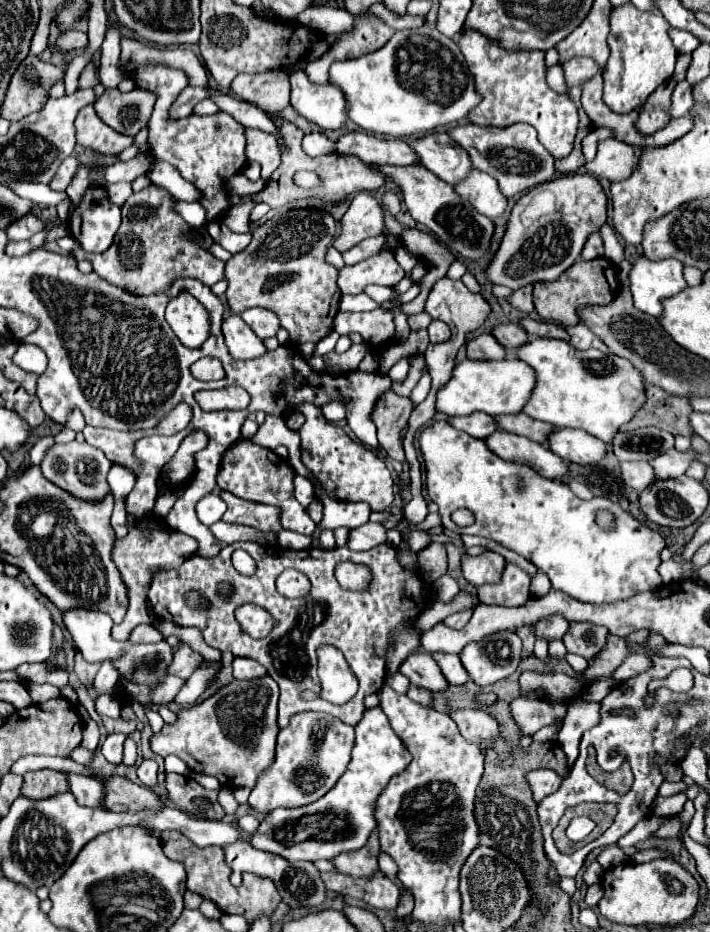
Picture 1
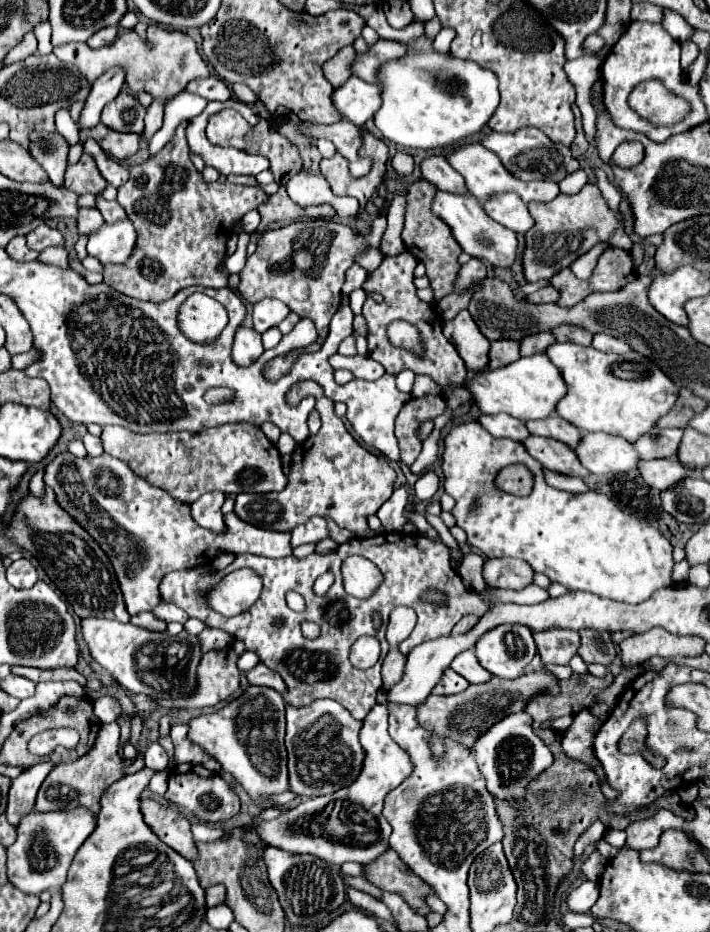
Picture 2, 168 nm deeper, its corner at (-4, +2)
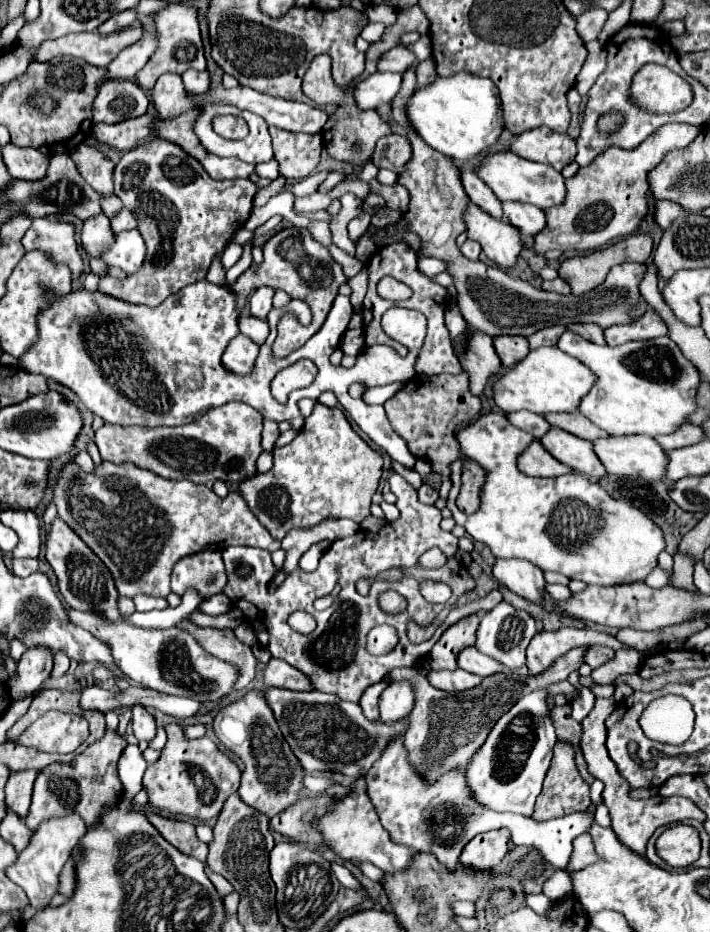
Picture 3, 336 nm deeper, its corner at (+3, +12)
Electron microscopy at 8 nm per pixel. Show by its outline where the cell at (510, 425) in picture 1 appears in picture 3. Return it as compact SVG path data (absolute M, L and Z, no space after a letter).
M547 413L543 415L547 417L547 423L551 427L557 427L557 429L563 429L575 437L581 437L581 439L587 439L587 441L593 441L597 437L605 437L605 431L599 429L597 425L593 425L587 417L583 417L581 413Z

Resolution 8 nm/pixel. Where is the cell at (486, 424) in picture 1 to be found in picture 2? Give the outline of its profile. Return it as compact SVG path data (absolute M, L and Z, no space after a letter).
M500 413L500 415L482 415L478 421L482 421L482 427L486 427L494 437L514 435L514 437L508 437L508 439L514 439L514 441L526 439L526 437L518 437L518 435L528 435L530 437L530 431L526 429L524 421L514 419L512 415L506 415L506 413Z

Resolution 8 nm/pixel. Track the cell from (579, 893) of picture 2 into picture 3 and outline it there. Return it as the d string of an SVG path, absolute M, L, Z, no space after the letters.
M555 871L543 885L543 893L551 901L561 901L565 897L573 895L573 885L571 885L571 873L569 871Z

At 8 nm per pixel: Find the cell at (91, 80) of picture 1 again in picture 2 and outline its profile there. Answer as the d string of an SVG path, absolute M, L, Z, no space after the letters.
M158 23L148 25L146 37L140 37L136 31L124 31L112 45L100 49L90 49L86 43L68 43L66 47L54 47L52 53L70 65L76 65L90 83L94 83L110 67L122 65L126 67L126 85L134 93L150 93L156 101L164 101L170 95L184 91L192 79L210 75L194 39L182 31L164 29Z

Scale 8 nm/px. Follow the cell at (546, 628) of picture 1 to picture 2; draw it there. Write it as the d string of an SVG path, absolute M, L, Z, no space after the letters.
M570 629L538 631L534 639L544 665L568 665L580 647L580 635Z

